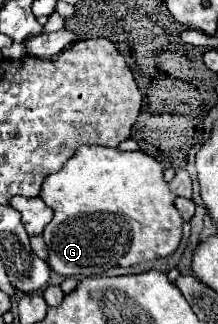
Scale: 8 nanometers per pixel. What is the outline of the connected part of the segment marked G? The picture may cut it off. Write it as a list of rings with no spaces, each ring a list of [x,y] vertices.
[[[80,146],[58,172],[44,178],[44,186],[40,190],[40,198],[54,210],[52,222],[42,232],[48,246],[50,268],[64,278],[90,278],[102,276],[106,270],[116,266],[128,268],[172,254],[182,238],[182,218],[174,206],[176,196],[168,190],[162,172],[162,164],[142,150],[120,152],[118,148],[106,146]]]

